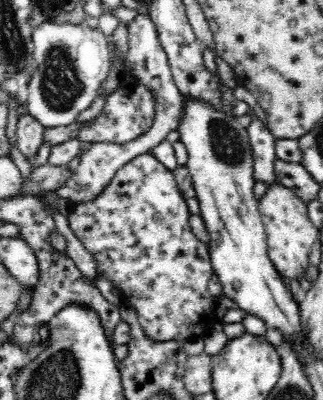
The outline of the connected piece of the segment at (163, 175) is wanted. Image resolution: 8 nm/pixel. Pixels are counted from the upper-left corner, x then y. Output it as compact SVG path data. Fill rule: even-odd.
M148 153L135 156L124 164L92 200L72 202L66 216L74 236L94 257L95 278L104 278L118 288L123 305L137 312L144 332L154 340L188 342L201 339L219 320L215 311L217 297L210 294L207 287L213 275L207 244L192 232L188 216L190 210L172 171Z

